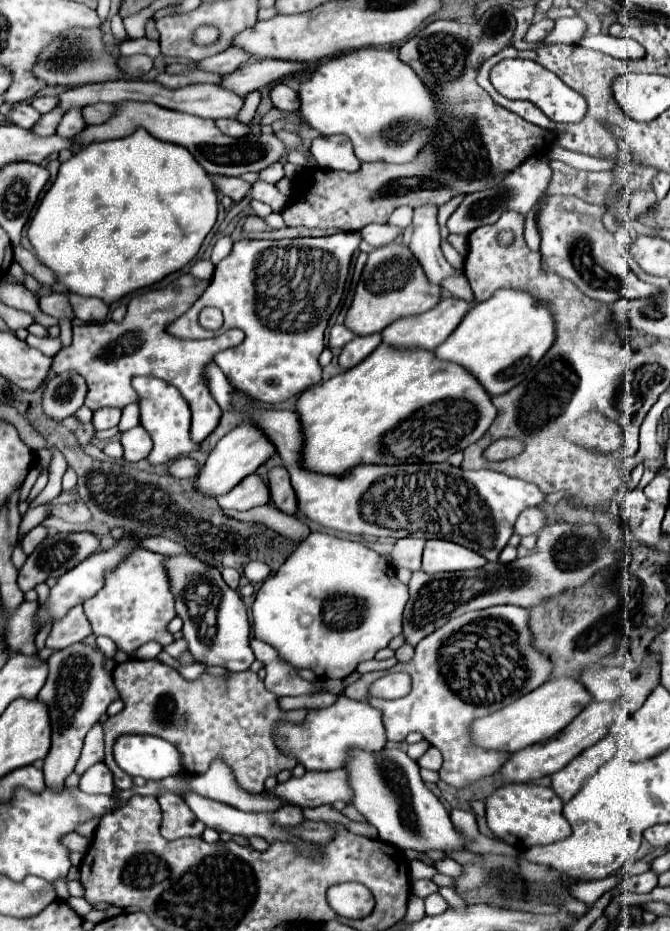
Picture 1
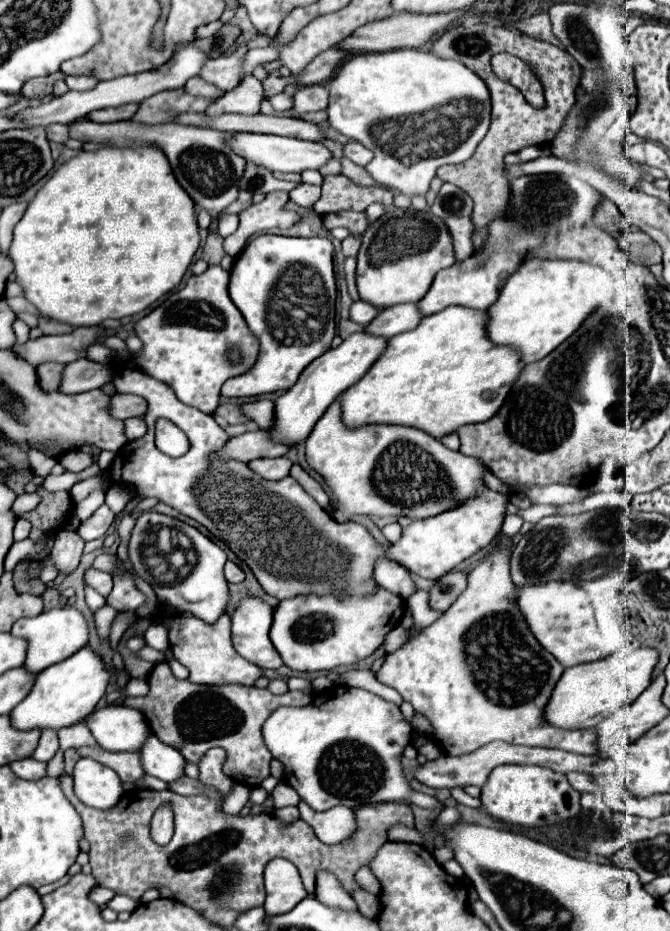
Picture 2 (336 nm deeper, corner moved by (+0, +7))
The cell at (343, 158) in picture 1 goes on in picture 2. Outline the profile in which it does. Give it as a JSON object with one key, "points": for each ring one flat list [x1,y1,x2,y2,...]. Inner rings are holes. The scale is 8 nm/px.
{"points":[[348,142,344,146,344,156,350,158,358,166,366,166,374,158,374,154,368,148,364,148,360,142]]}

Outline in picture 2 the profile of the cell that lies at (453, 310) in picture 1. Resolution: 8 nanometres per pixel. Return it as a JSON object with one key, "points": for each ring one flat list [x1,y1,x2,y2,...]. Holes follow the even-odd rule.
{"points":[[538,174,538,176,520,176,510,180,510,202,508,212,502,218,494,218,488,224,488,236,480,250,476,250,470,258,456,262,450,268,444,268,436,274,428,294,418,302,422,314,430,316,436,314,452,304,486,310,490,308,504,288,506,280,520,268,524,258,532,254,536,248,554,238,562,230,584,226,592,220,596,206,600,204,602,196,584,182,584,196,578,196,576,184,570,188,570,176,564,174],[550,178,552,178,552,192,550,192],[570,190,570,194,568,194]]}

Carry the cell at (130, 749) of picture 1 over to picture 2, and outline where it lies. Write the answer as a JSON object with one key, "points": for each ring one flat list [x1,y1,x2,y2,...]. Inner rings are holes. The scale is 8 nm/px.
{"points":[[106,704,96,708,86,726,102,748,110,752,138,752,150,734,144,714,124,704]]}

